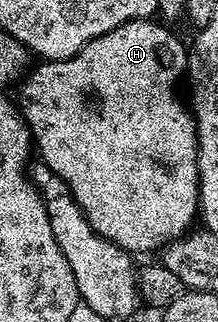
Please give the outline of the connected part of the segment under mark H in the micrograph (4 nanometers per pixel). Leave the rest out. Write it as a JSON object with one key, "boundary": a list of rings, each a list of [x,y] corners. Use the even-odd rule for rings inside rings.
{"boundary":[[[132,18],[123,22],[118,28],[90,40],[72,58],[59,60],[44,60],[36,71],[23,79],[20,90],[20,102],[18,109],[24,123],[32,131],[35,149],[39,157],[47,166],[55,172],[60,179],[70,188],[72,198],[83,210],[86,220],[103,238],[108,238],[114,245],[121,246],[133,256],[144,254],[147,250],[159,251],[177,238],[183,238],[193,229],[198,218],[200,204],[200,173],[198,172],[198,148],[196,147],[196,120],[190,113],[189,107],[184,106],[176,99],[176,77],[185,73],[188,65],[188,50],[167,30],[159,26],[152,18]]]}

